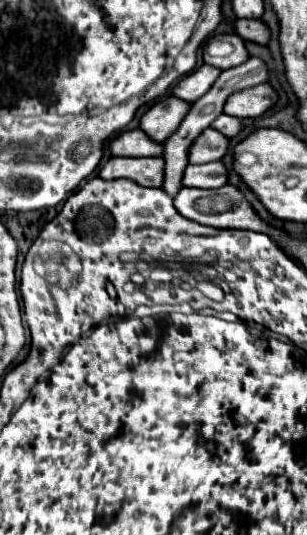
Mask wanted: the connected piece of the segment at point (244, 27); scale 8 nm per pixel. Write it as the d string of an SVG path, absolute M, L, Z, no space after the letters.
M237 19L235 21L235 33L241 39L253 41L259 45L267 45L271 39L271 29L261 19Z

